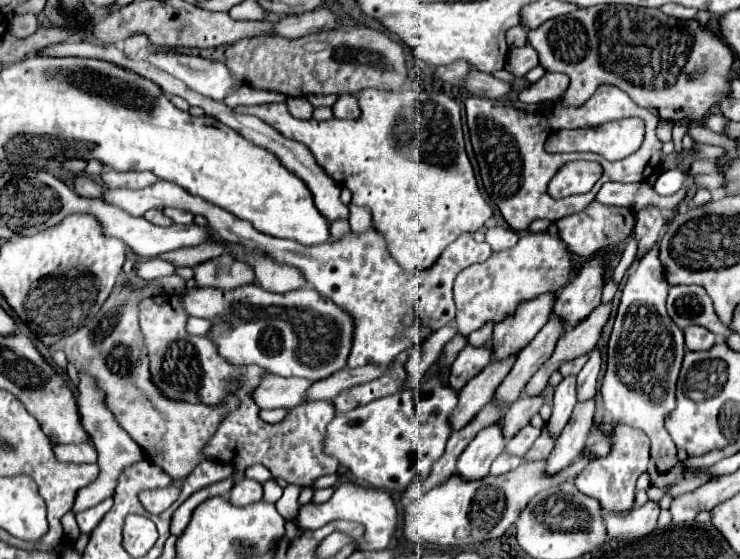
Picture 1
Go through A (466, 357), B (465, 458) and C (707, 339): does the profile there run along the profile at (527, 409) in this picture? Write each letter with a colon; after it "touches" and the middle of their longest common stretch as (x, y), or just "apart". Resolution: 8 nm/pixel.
A: apart
B: touches (503, 430)
C: apart

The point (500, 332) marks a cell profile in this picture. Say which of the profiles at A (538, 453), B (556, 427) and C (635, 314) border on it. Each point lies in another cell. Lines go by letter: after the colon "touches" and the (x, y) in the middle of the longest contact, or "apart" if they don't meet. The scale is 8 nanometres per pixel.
A: apart
B: apart
C: apart

